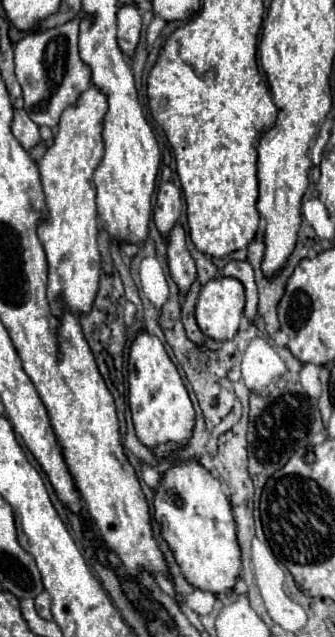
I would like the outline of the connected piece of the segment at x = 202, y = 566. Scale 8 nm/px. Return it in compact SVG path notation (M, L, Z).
M178 462L162 474L160 486L154 488L154 518L160 522L160 534L192 586L212 594L226 594L234 588L242 566L234 514L220 480L200 462Z

